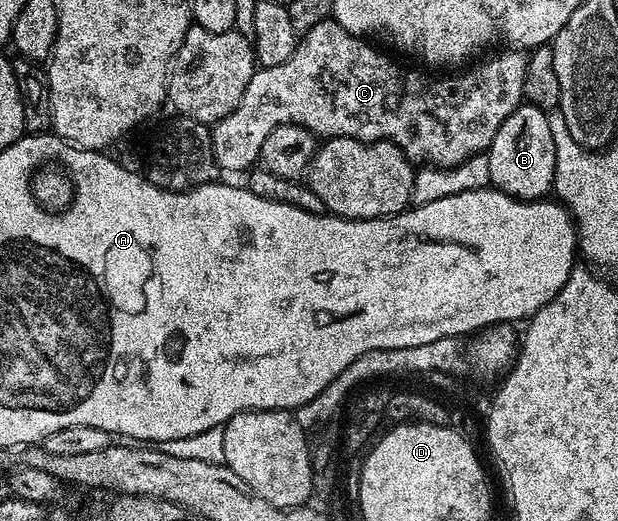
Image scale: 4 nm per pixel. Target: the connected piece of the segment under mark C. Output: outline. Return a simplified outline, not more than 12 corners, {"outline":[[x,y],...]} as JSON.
{"outline":[[329,17],[213,123],[219,171],[280,124],[395,142],[489,151],[523,105],[510,48],[455,78],[405,70]]}

